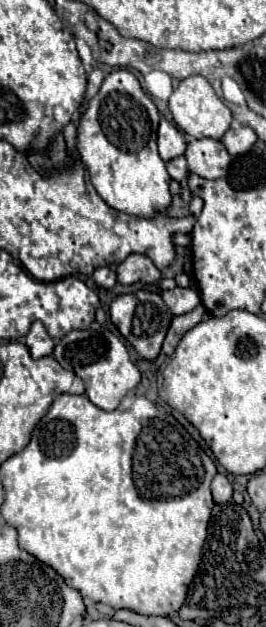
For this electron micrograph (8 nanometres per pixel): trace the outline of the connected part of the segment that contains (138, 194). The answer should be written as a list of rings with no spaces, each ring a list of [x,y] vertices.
[[[129,69],[111,71],[99,91],[89,99],[87,109],[79,115],[77,123],[77,153],[81,163],[87,167],[91,183],[101,199],[113,207],[115,211],[123,211],[141,219],[153,219],[159,213],[167,213],[171,207],[169,193],[169,173],[165,169],[163,159],[157,153],[157,127],[159,127],[159,111],[151,97],[141,89],[139,79]]]

